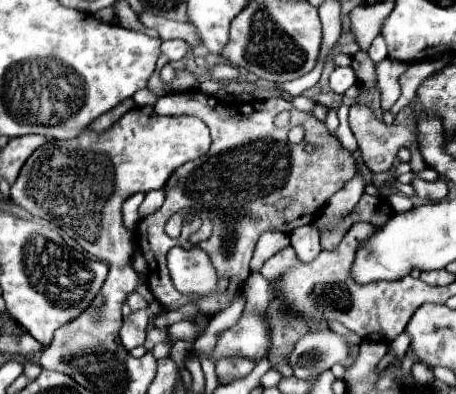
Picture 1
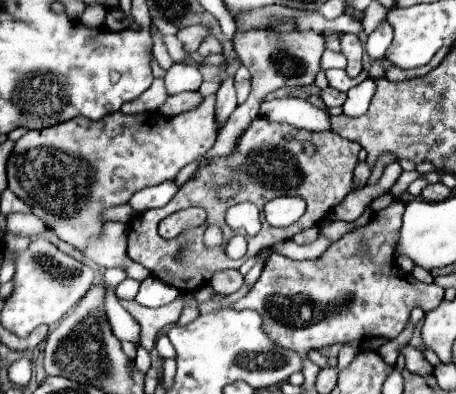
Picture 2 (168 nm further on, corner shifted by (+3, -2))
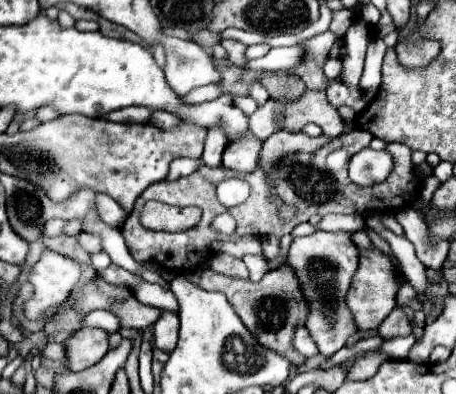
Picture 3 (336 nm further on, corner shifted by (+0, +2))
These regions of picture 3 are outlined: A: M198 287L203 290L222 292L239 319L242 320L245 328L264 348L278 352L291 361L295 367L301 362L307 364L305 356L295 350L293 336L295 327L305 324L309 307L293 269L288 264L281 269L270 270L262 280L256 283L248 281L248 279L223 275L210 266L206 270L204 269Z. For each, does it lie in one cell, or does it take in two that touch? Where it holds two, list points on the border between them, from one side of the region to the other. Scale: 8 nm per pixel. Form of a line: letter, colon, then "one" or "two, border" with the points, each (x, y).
A: one

